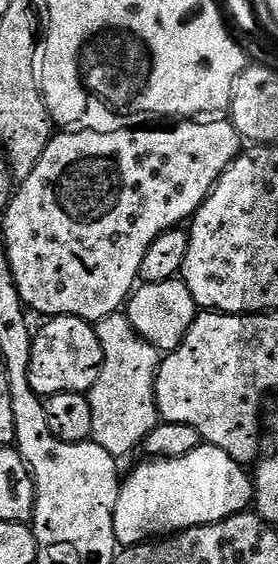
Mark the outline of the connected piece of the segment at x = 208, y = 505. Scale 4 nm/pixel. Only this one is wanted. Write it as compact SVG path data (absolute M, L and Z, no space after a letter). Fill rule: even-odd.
M200 443L189 454L178 456L172 460L164 460L162 458L144 459L144 464L139 464L131 472L131 477L122 481L119 498L117 500L117 510L113 518L113 530L115 531L115 543L123 548L131 548L135 544L142 544L150 541L152 538L166 538L172 534L184 532L186 528L195 528L198 524L210 524L217 520L222 520L224 516L236 516L238 512L248 511L252 507L255 498L255 486L252 477L249 475L248 469L242 464L238 464L233 458L229 458L229 454L225 454L225 450L221 450L212 444Z

